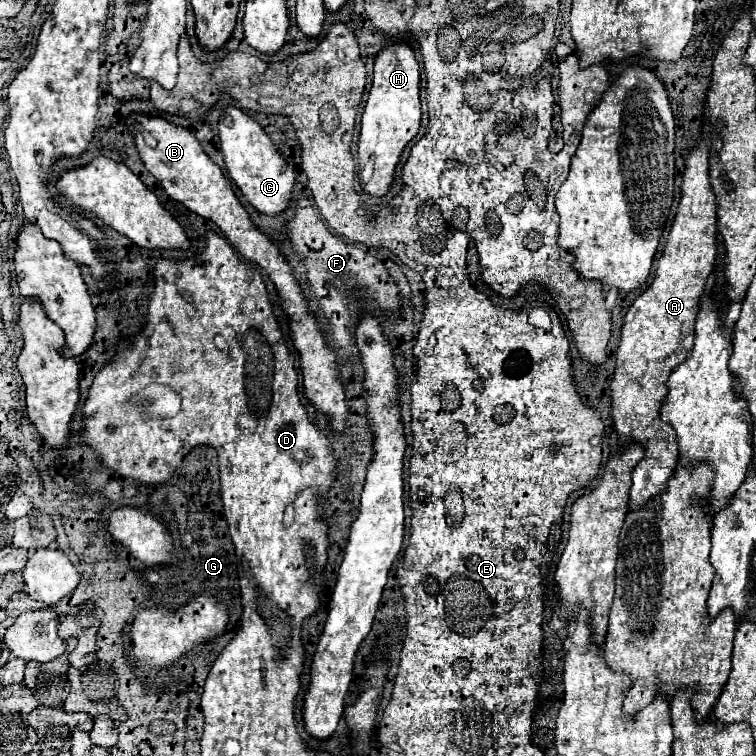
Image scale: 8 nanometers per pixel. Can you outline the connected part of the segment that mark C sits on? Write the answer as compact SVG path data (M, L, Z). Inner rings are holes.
M228 105L218 121L218 137L220 137L220 147L222 147L228 175L246 195L250 205L268 215L276 215L284 211L290 201L296 173L288 165L288 161L278 153L278 149L264 133L264 129L242 109Z

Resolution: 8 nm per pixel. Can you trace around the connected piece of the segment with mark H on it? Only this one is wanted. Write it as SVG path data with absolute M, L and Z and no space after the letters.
M406 41L386 45L374 59L372 87L360 121L358 137L358 157L360 165L366 165L368 157L374 155L374 173L364 191L370 195L384 195L392 183L394 169L400 161L404 147L414 139L420 129L420 69L412 47Z

